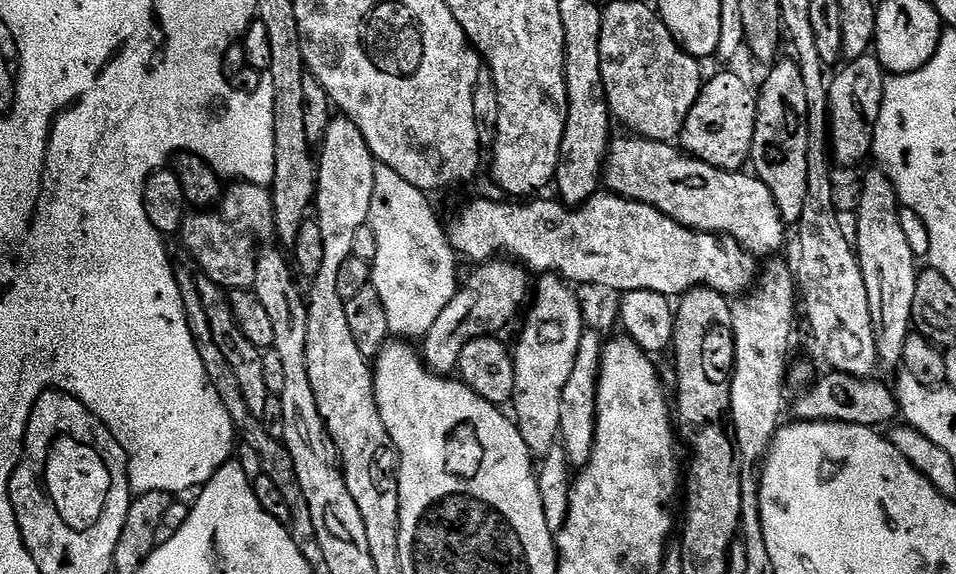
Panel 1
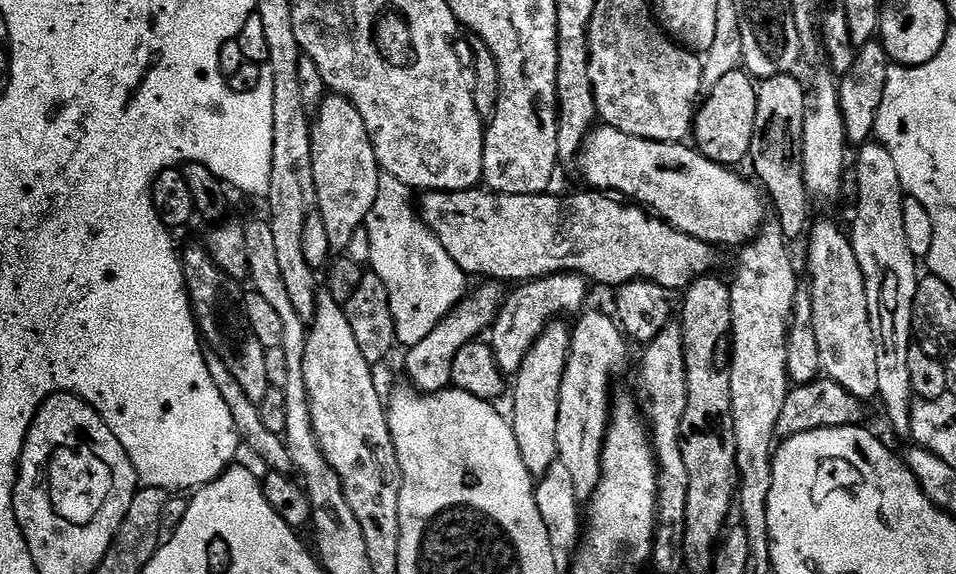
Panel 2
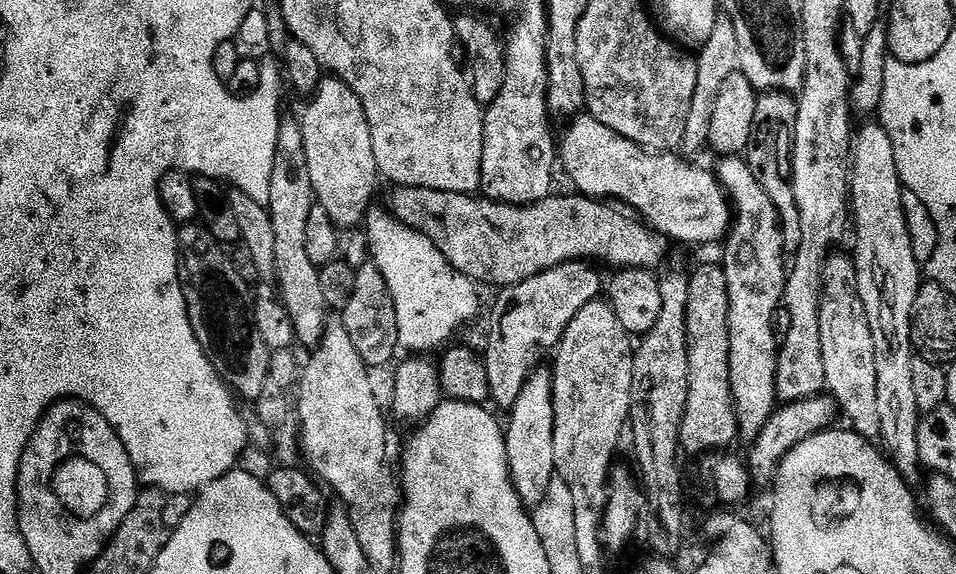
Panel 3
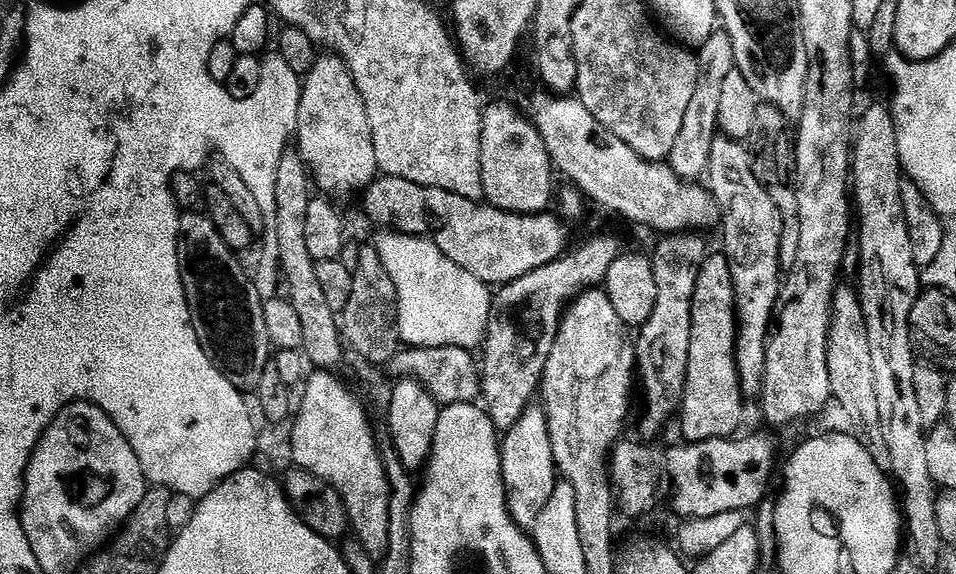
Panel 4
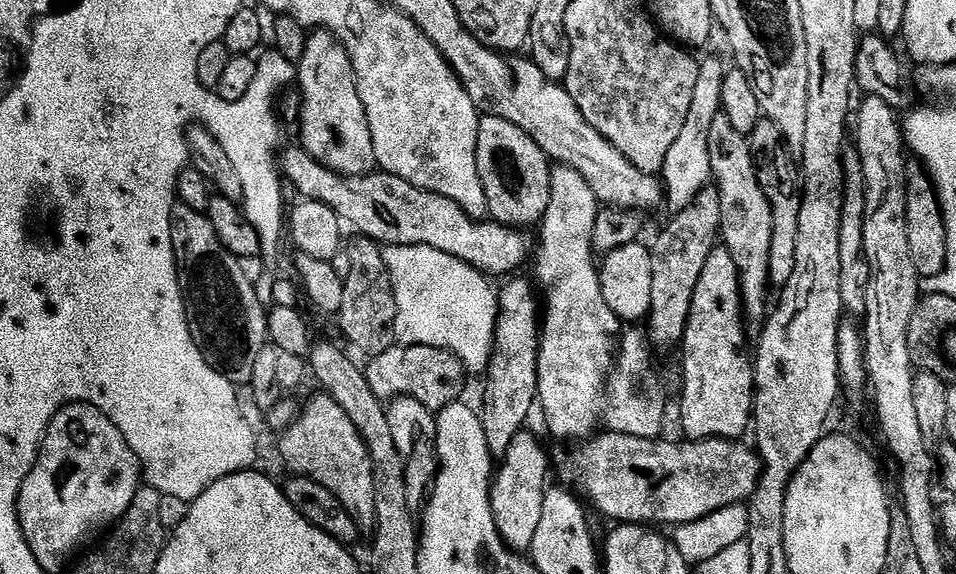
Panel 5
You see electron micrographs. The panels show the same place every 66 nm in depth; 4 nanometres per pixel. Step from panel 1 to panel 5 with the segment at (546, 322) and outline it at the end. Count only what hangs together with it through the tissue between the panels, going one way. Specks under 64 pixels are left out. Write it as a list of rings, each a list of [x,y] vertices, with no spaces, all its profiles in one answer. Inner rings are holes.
[[[530,430],[522,431],[510,442],[510,448],[504,455],[497,469],[494,483],[491,489],[491,512],[494,514],[495,525],[498,526],[500,537],[512,551],[526,552],[532,547],[535,531],[539,527],[539,519],[542,518],[542,507],[545,502],[545,494],[548,489],[548,468],[550,472],[550,458],[548,460],[541,444]]]

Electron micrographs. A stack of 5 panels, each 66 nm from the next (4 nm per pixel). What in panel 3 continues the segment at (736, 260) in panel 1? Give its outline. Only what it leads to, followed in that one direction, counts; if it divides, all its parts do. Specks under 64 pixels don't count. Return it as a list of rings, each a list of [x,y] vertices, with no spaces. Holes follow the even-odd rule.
[[[393,187],[392,201],[386,204],[395,220],[426,234],[438,250],[463,276],[477,285],[493,284],[496,290],[512,287],[524,279],[533,278],[542,271],[550,270],[568,260],[584,260],[609,264],[612,270],[621,268],[659,269],[669,241],[639,219],[627,220],[619,207],[583,194],[559,196],[553,194],[537,204],[499,204],[497,200],[481,198],[466,192],[443,192],[429,188]]]

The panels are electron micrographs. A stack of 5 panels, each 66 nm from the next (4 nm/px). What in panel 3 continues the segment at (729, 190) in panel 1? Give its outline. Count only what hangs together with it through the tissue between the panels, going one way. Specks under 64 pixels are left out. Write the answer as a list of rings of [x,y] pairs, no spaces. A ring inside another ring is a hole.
[[[587,114],[577,115],[569,124],[572,125],[565,130],[564,137],[558,140],[558,160],[583,195],[629,204],[634,211],[641,212],[636,214],[655,231],[672,242],[719,245],[727,237],[734,209],[715,171],[695,168],[690,161],[683,160],[688,158],[675,151],[654,152],[638,146]]]

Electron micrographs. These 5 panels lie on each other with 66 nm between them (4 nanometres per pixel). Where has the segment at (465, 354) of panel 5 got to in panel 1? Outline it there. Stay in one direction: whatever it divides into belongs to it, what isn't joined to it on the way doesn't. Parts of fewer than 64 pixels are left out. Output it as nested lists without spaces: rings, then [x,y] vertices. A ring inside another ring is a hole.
[[[377,163],[374,170],[374,198],[370,198],[370,214],[368,225],[374,230],[374,239],[378,241],[378,254],[370,262],[372,278],[370,286],[378,290],[378,298],[382,298],[382,306],[386,306],[388,330],[396,338],[422,338],[434,326],[438,314],[450,306],[450,298],[454,298],[458,287],[456,280],[456,263],[458,257],[452,250],[448,234],[443,223],[436,221],[436,212],[432,209],[429,197],[418,186],[410,186],[402,174],[390,170],[390,166]]]

